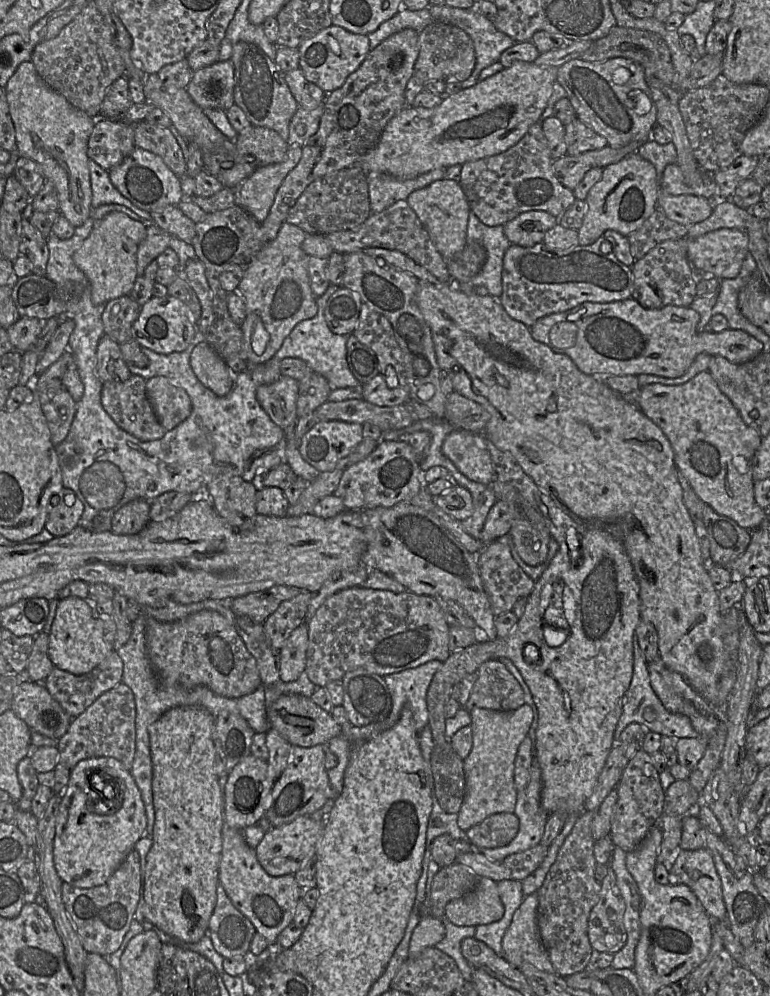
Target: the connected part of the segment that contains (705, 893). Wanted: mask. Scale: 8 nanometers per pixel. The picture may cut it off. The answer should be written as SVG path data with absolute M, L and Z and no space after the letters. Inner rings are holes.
M706 848L680 850L668 872L669 883L688 886L713 921L726 921L721 879Z

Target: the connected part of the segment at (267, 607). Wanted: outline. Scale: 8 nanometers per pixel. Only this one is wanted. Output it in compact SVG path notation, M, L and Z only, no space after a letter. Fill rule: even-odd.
M275 586L270 589L237 597L228 602L237 616L249 618L262 624L273 614L279 605L300 593L300 589L288 586Z

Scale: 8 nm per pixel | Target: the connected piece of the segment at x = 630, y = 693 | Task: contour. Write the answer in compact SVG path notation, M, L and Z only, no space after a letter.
M636 632L633 635L633 674L628 690L623 698L622 714L614 732L614 740L619 741L622 731L630 723L639 723L648 730L656 732L661 736L669 736L673 739L697 738L699 734L691 725L690 719L683 714L669 712L661 703L650 684L650 676L646 662L638 642Z

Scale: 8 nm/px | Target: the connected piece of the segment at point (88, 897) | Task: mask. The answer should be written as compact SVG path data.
M136 849L129 852L119 867L113 872L106 883L93 888L77 888L63 883L62 899L65 909L80 938L83 948L88 953L101 956L117 951L125 934L135 917L140 899L140 856Z

